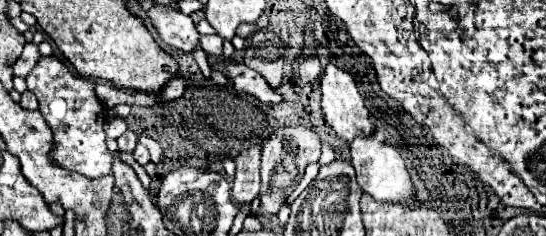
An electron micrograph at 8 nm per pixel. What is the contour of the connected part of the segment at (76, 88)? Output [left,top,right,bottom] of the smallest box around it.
[26,56,112,178]

